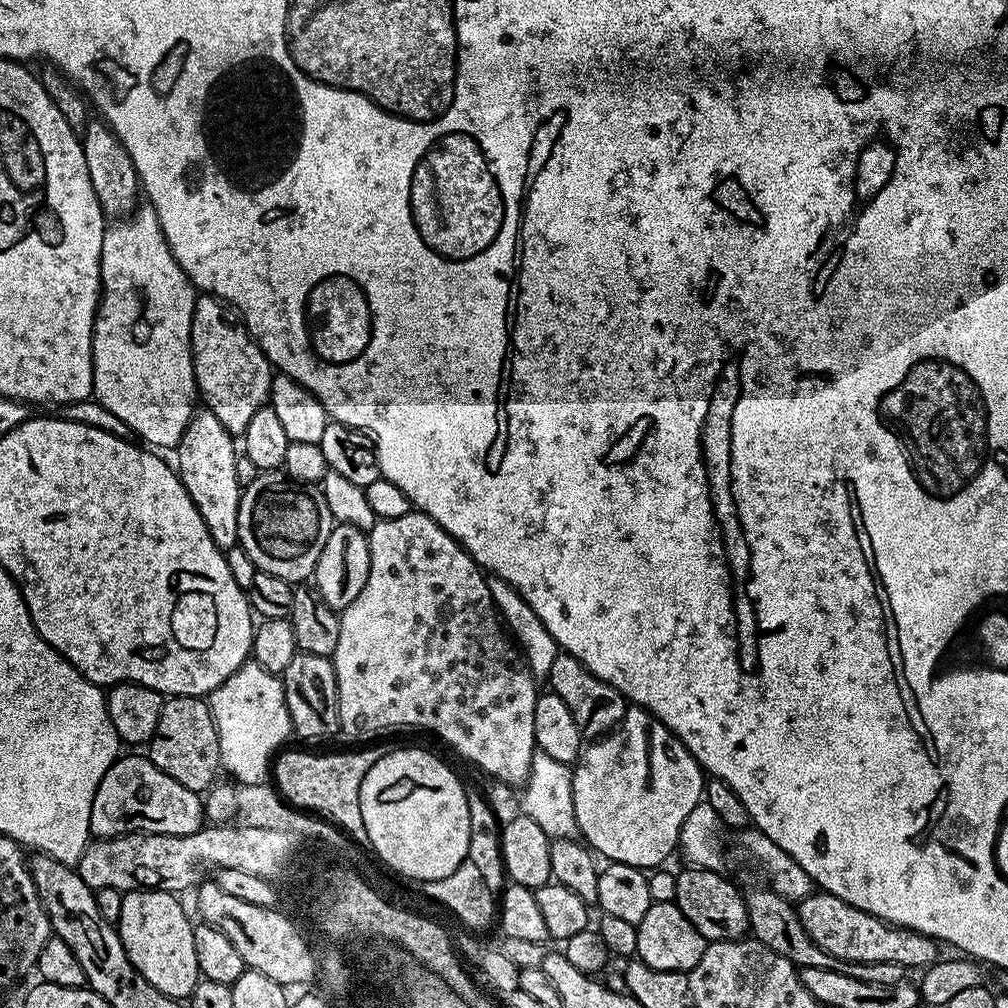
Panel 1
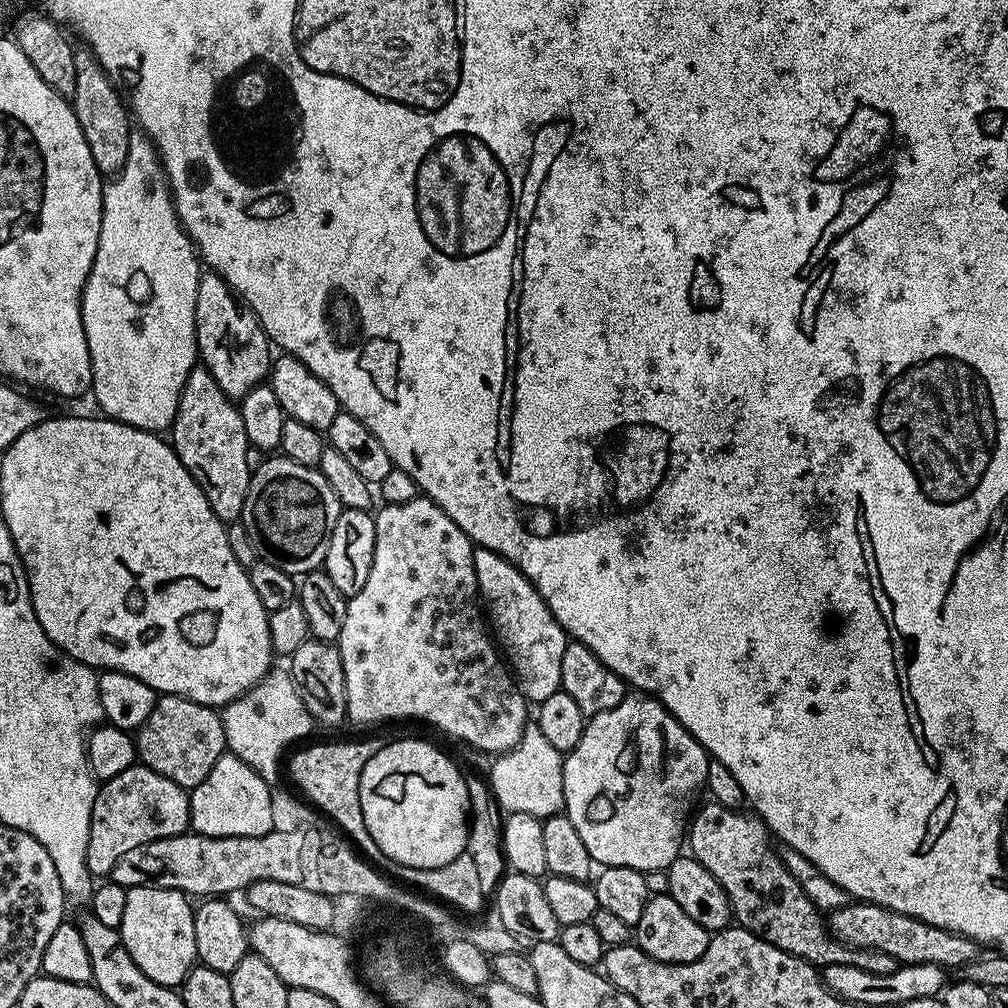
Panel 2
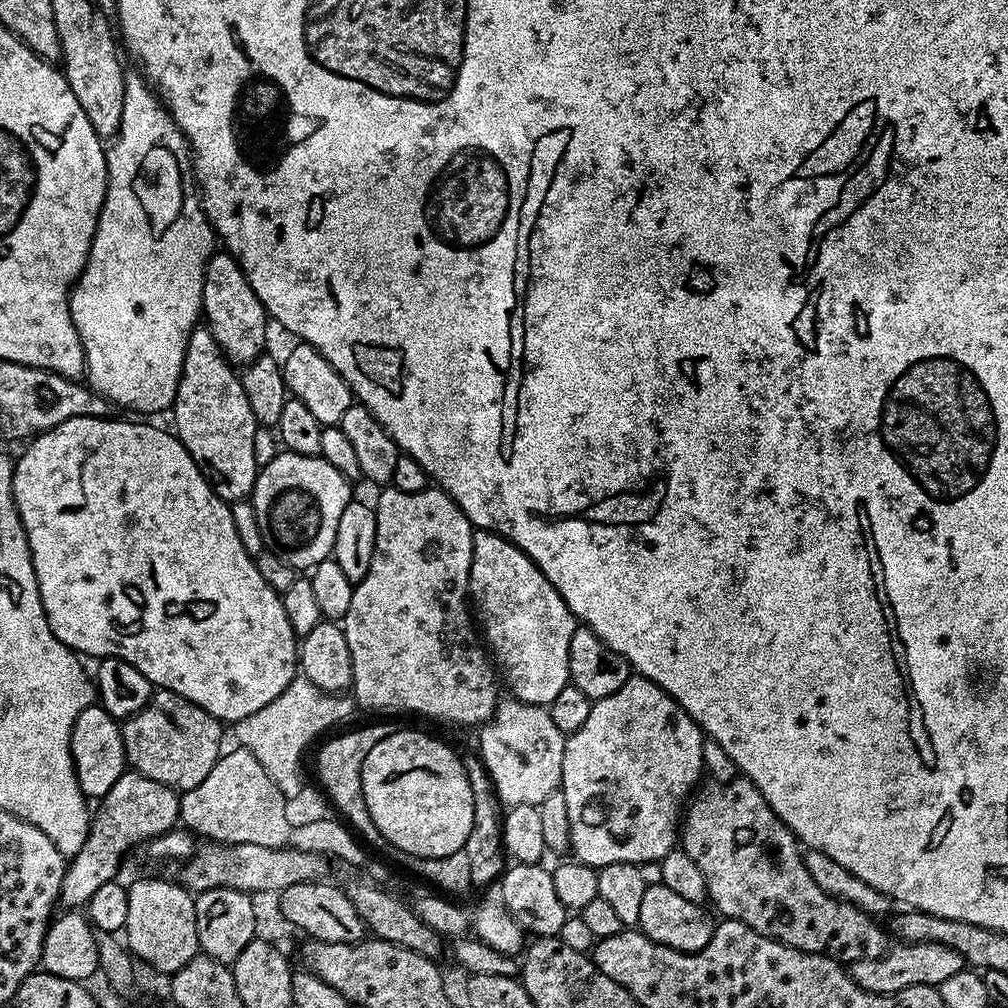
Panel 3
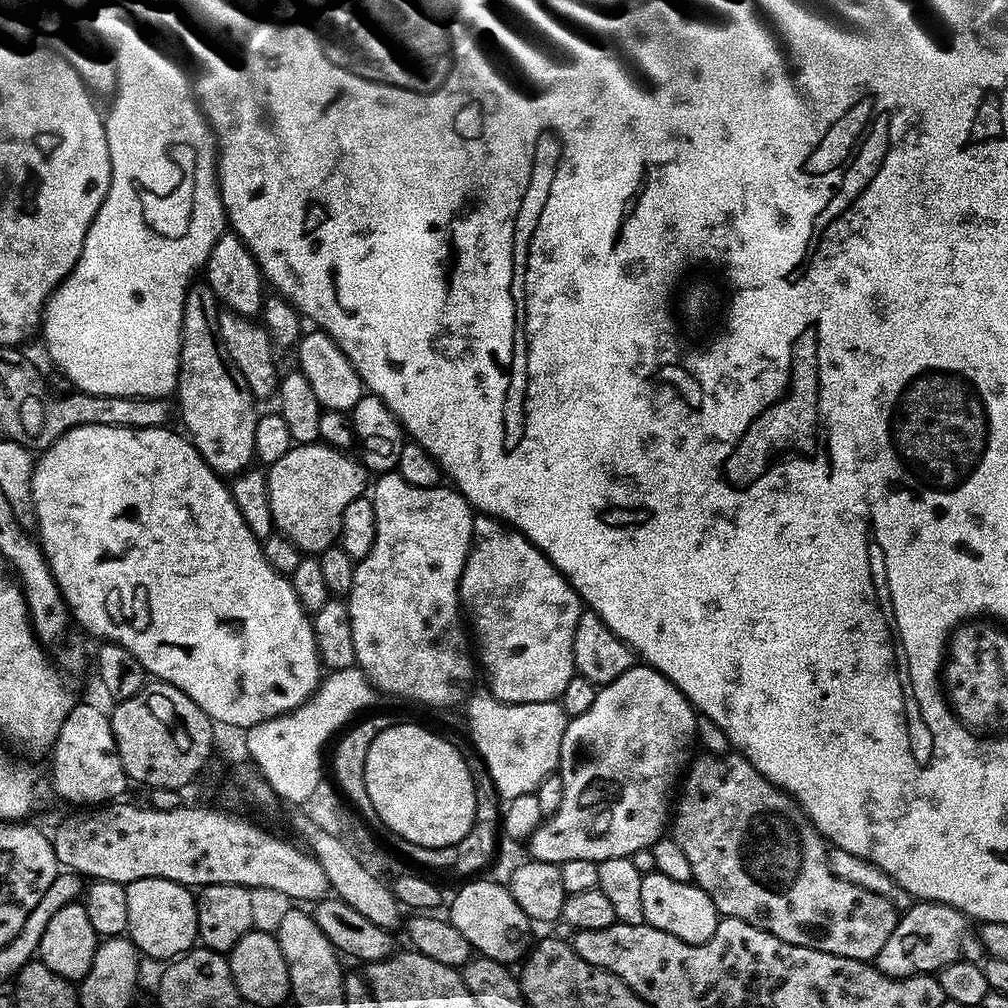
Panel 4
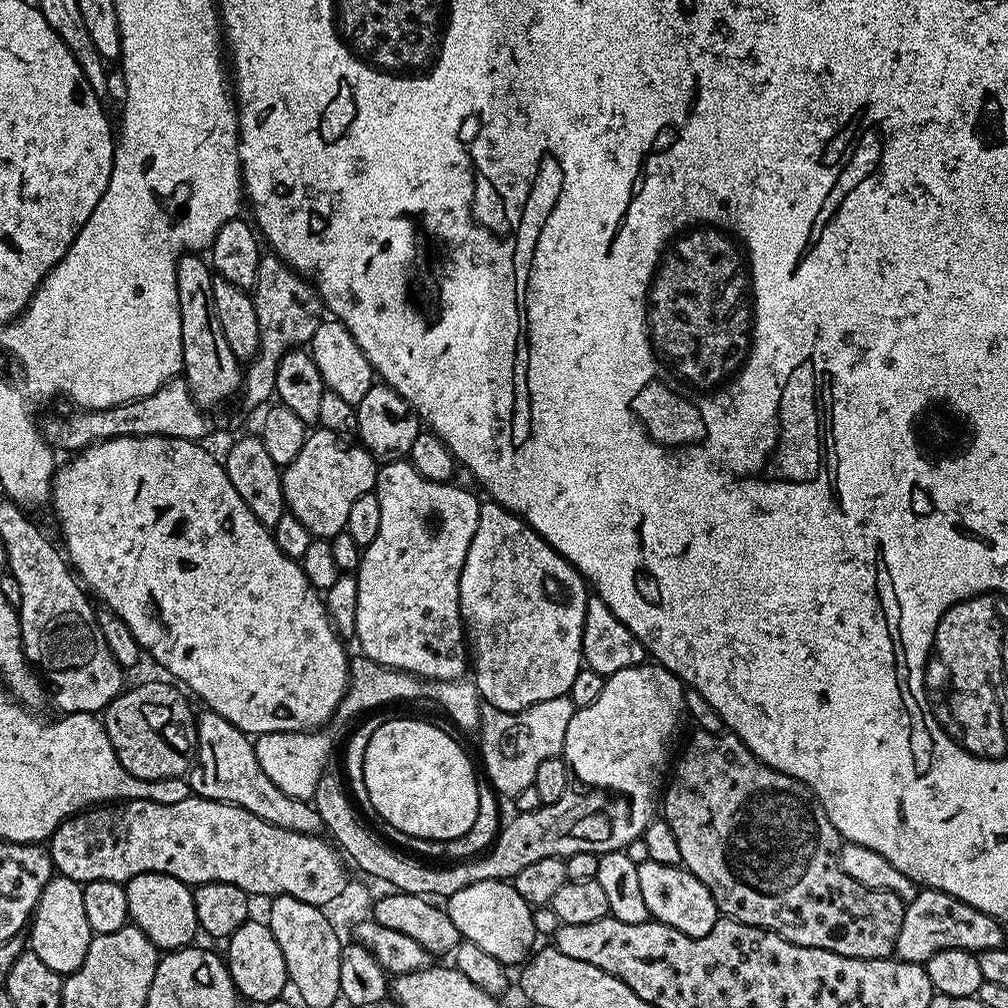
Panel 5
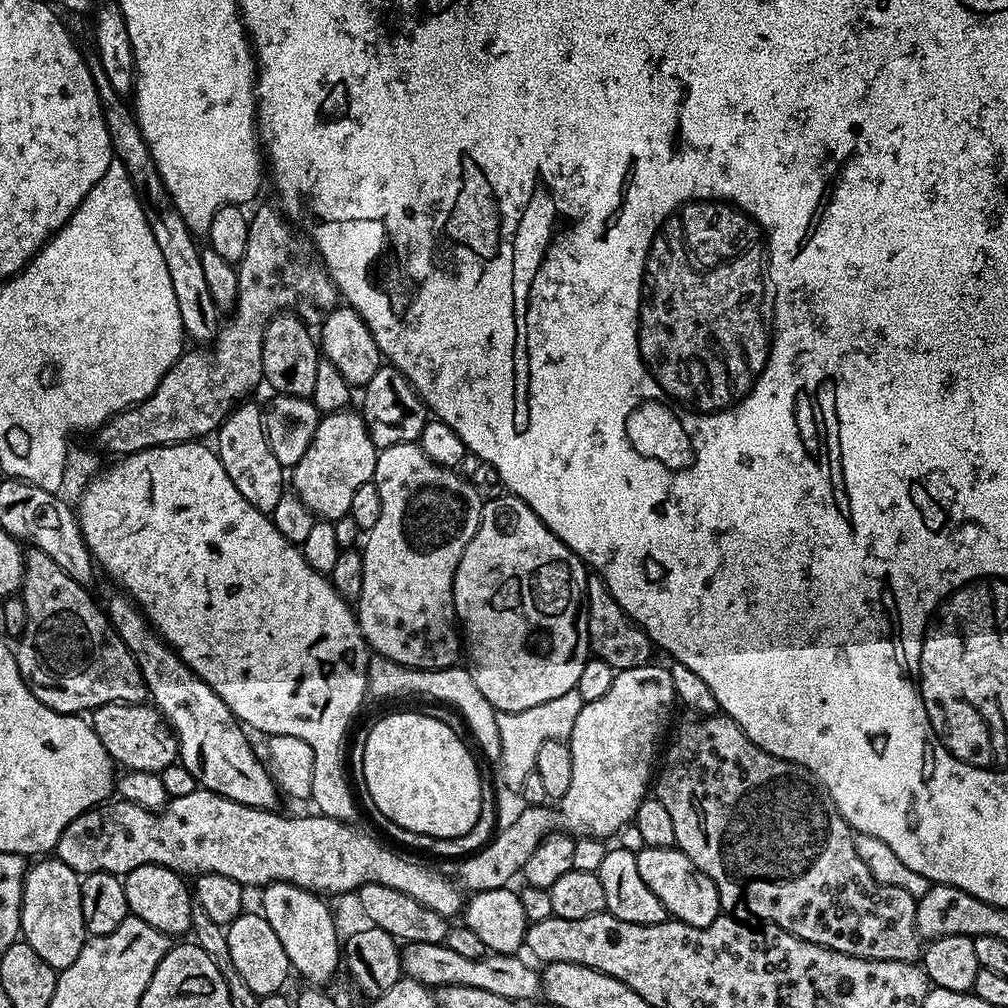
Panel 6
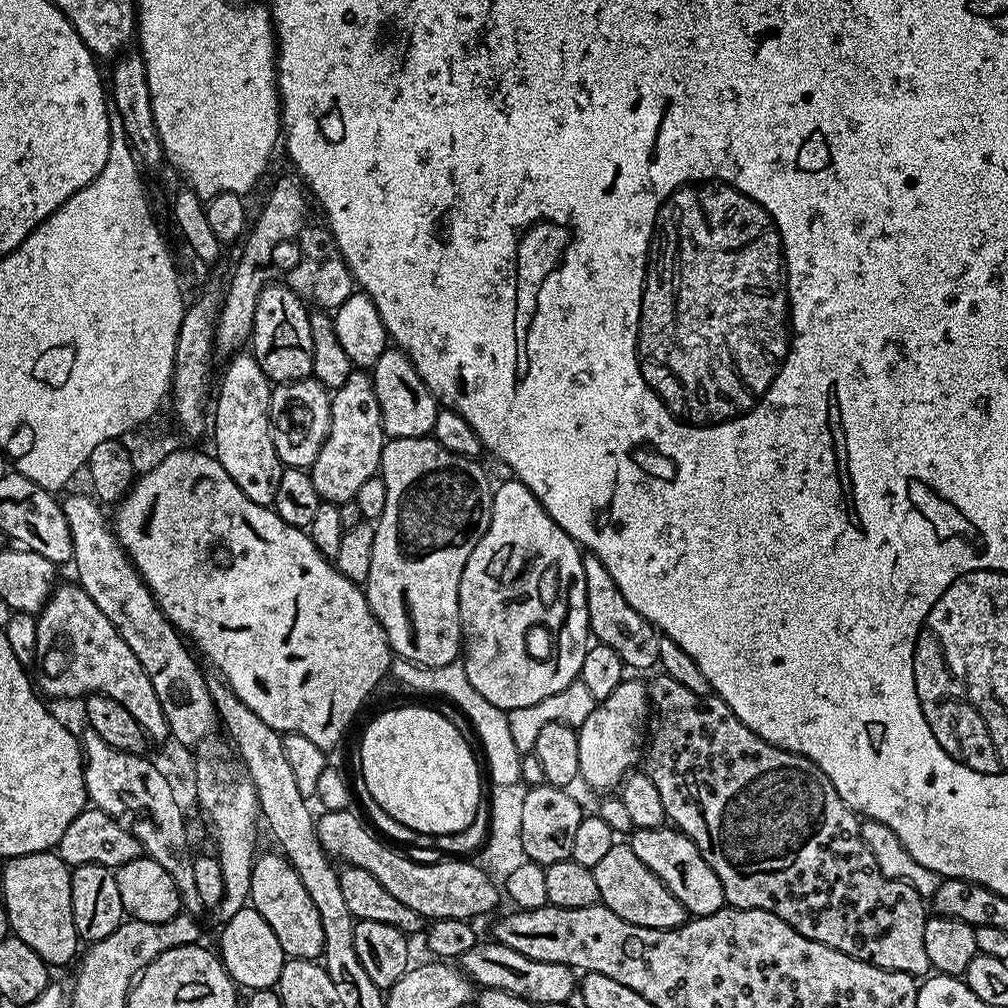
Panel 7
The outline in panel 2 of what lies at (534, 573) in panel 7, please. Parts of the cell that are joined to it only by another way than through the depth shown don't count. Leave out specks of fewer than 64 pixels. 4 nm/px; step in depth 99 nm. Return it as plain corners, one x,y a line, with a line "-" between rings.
477,547
472,557
478,596
494,629
495,639
502,645
503,655
514,673
521,694
525,700
538,706
550,698
550,694
561,691
562,650
566,650
570,637
554,618
550,606
546,606
542,594
538,594
536,587
509,560
494,554
494,550
482,547

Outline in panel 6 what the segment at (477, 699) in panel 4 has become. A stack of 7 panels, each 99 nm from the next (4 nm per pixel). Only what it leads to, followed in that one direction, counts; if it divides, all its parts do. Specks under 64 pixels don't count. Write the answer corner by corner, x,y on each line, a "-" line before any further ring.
573,690
561,694
559,698
550,698
550,702
542,702
542,706
530,706
530,710
497,712
498,738
500,739
498,763
500,763
500,776
504,779
506,787
519,790
522,782
526,782
526,774
536,770
536,759
542,742
567,741
572,735
578,714
582,714
584,704
582,694

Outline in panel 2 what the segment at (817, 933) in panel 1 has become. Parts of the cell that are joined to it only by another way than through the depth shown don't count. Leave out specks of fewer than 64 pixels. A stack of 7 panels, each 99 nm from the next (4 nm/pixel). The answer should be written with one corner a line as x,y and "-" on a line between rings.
849,902
827,917
828,931
852,948
873,948
882,954
890,954
901,964
937,964
939,968
963,969
982,955
981,945
957,932
942,930
942,926
930,926
910,914
898,914
877,904

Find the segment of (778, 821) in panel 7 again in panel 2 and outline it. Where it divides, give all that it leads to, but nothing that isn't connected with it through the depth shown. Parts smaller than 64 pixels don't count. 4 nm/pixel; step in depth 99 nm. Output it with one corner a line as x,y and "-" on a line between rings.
708,802
708,805
698,812
691,817
690,827
686,832
687,847
692,847
692,859
706,866
706,870
710,870
714,878
718,878
722,890
730,898
732,914
739,927
770,942
770,946
778,946
778,950
786,950
802,958
807,964
815,964
821,969
826,966
858,966
858,970
870,970
870,974
894,974
894,970
900,968
900,963
890,958
890,954
882,954
873,948
852,948
829,933
825,913
816,908
814,902
810,902
802,886
798,886
794,874
786,870
779,851
774,847
773,837
759,816
748,810
727,808
715,802

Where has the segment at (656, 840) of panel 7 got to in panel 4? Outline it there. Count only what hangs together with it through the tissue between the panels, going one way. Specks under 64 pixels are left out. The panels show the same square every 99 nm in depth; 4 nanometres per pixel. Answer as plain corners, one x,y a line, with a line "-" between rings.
658,871
642,876
642,914
644,923
650,925
651,928
666,930
666,934
674,934
674,938
682,938
682,942
687,944
706,942
712,937
722,919
720,913
716,911
710,894
702,891
695,882
674,882
674,878
666,878
666,874

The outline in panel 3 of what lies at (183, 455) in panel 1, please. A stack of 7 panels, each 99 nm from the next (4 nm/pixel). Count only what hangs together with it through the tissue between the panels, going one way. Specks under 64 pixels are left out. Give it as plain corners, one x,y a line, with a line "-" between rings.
197,326
188,335
182,374
170,415
176,423
174,435
180,439
182,446
186,446
190,458
194,458
194,462
208,479
214,494
229,502
249,499
258,471
258,466
254,462
254,434
258,425
254,418
254,410
250,410
250,401
246,399
246,390
242,386
237,369
224,357
218,342
214,342
214,334
210,334
207,326

